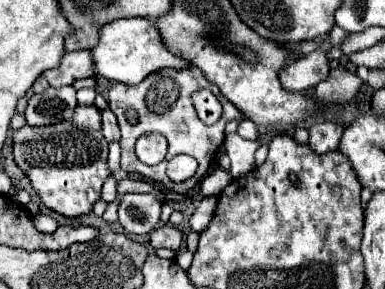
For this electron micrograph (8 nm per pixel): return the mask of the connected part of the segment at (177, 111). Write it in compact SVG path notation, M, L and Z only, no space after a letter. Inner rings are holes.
M192 67L192 69L162 69L162 71L156 71L152 73L150 77L146 77L142 83L138 85L124 85L124 83L114 83L110 87L110 95L108 95L108 107L114 111L114 115L118 117L118 127L120 127L120 133L122 133L122 139L120 139L120 145L122 145L122 161L120 161L120 167L128 173L140 173L142 177L146 179L152 179L152 181L158 181L162 183L164 187L176 191L176 193L186 193L190 189L194 189L202 177L208 173L208 167L212 165L212 161L216 159L216 151L220 149L222 141L224 141L224 125L228 121L242 121L244 115L238 113L238 109L234 107L234 103L230 103L226 97L220 95L218 87L210 85L210 81L202 75L202 71L198 71L198 67ZM196 87L206 87L210 89L218 101L222 103L224 111L222 111L222 117L218 123L214 123L212 127L206 127L198 115L196 115L196 109L192 105L192 99L190 95L196 91ZM128 109L134 109L138 113L138 123L130 123L126 119L126 111ZM144 133L160 133L166 137L168 141L168 153L166 153L166 159L154 167L148 167L144 163L138 161L138 157L134 155L134 143L138 141L140 135ZM176 155L190 155L198 161L198 173L194 173L194 177L182 181L182 183L174 183L168 179L166 175L166 163L176 157Z

